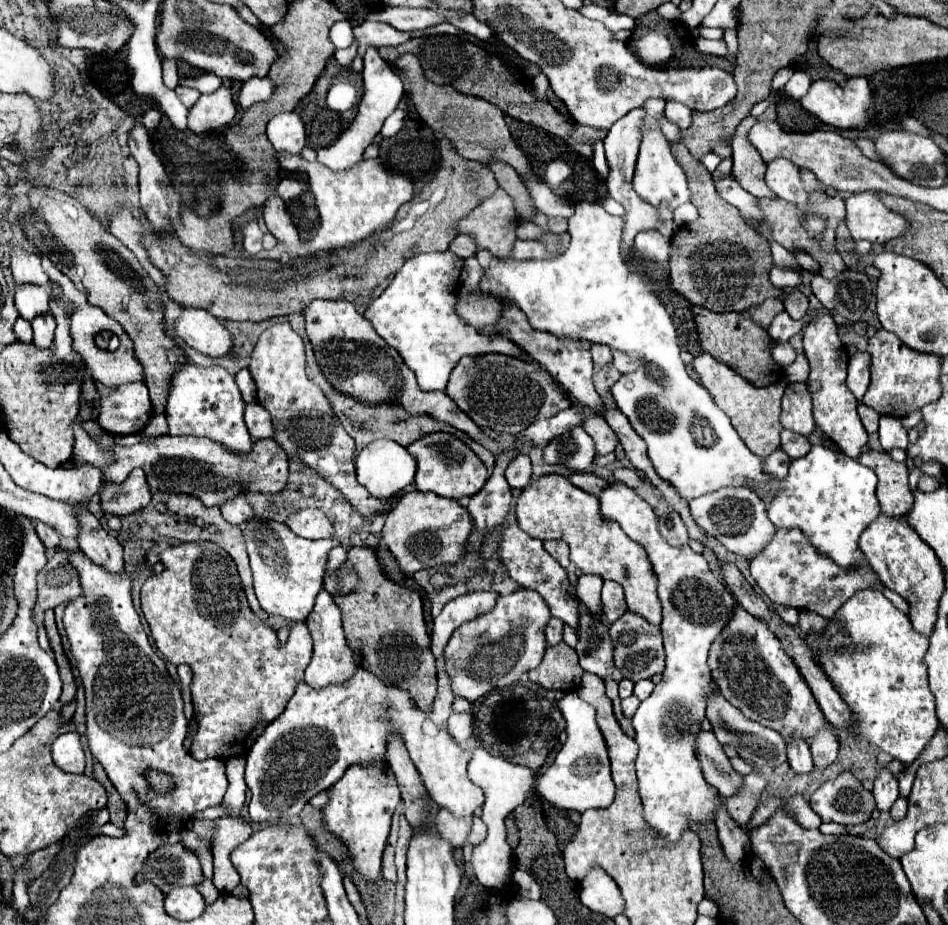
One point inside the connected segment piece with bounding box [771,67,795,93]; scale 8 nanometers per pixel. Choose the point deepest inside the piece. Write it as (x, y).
(782, 76)

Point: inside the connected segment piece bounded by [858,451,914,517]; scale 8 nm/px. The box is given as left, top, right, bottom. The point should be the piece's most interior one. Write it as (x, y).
(895, 498)

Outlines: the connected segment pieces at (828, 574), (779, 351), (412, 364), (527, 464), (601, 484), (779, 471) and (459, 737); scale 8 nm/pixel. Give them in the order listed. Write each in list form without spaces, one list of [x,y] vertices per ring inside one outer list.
[[[776,529],[776,535],[772,541],[754,557],[750,559],[750,573],[758,587],[780,605],[788,605],[794,609],[808,609],[816,611],[818,615],[832,617],[836,609],[848,597],[852,597],[856,591],[862,589],[876,589],[880,585],[880,579],[874,571],[864,569],[862,565],[854,567],[840,567],[832,559],[818,553],[818,549],[804,537],[800,529]]]
[[[776,343],[776,347],[772,349],[772,357],[774,357],[774,361],[776,361],[782,369],[786,369],[788,365],[794,363],[796,351],[792,349],[790,343]]]
[[[448,251],[448,255],[416,253],[404,261],[386,291],[364,311],[364,317],[372,323],[376,333],[386,339],[386,343],[392,345],[404,363],[416,373],[418,385],[424,391],[446,391],[448,377],[464,355],[518,355],[518,345],[510,339],[482,337],[456,315],[456,283],[462,265],[464,261],[452,251]]]
[[[518,453],[512,457],[512,461],[508,463],[506,471],[506,481],[510,483],[510,487],[514,489],[524,489],[530,483],[530,475],[532,475],[532,461],[526,453]]]
[[[574,473],[574,475],[570,477],[570,481],[572,481],[572,485],[576,485],[578,489],[582,489],[582,491],[594,495],[594,497],[600,497],[600,493],[608,487],[608,481],[596,477],[596,475],[592,475],[592,473]]]
[[[774,449],[766,459],[764,459],[764,473],[768,477],[774,477],[776,481],[784,481],[788,477],[788,467],[790,467],[790,457],[782,449]]]
[[[452,713],[448,719],[448,733],[456,743],[466,741],[472,735],[472,715],[470,713]]]

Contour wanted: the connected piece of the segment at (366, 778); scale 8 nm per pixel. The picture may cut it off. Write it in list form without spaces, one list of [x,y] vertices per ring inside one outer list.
[[[386,763],[370,765],[368,769],[360,769],[360,765],[354,765],[354,769],[348,769],[348,773],[344,773],[344,777],[336,785],[332,785],[328,793],[330,803],[322,811],[326,829],[338,835],[348,845],[354,865],[364,875],[364,879],[380,879],[382,851],[390,833],[390,821],[394,809],[402,801],[396,779],[392,777],[392,769],[388,769]]]

